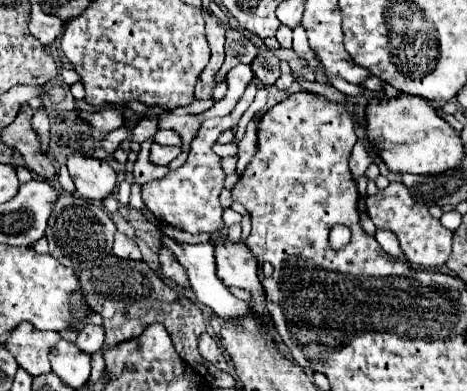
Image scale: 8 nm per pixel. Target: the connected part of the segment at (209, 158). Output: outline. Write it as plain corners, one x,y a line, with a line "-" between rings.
251,81
243,93
243,97
237,101
235,109
225,115
225,117
216,117
203,122
201,129
197,131
195,139
191,141
191,149
189,149
189,157
187,161
177,169
177,171
169,171
163,179
151,181
143,185
143,203
147,205
147,209
161,221
179,227
187,233
221,233
223,231
223,207
219,203
219,193
223,189
223,181
225,181
225,173
221,167
221,157
217,157
213,153
213,143
217,141
217,137
227,131
227,129
235,129
241,115
249,109
249,105
253,103
257,93
257,83

